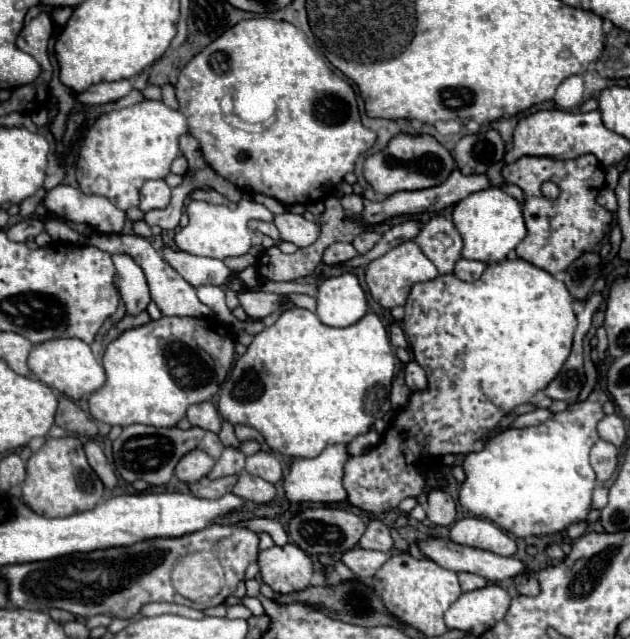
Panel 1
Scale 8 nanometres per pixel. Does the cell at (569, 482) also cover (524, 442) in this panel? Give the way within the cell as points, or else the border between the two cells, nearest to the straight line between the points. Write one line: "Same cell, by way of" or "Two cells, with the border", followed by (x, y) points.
Same cell, by way of (569, 469)

